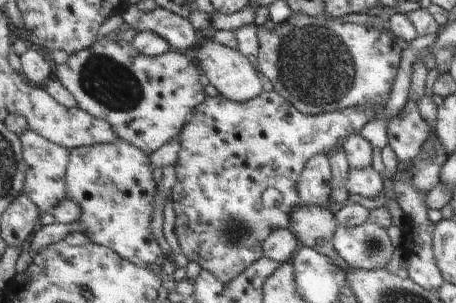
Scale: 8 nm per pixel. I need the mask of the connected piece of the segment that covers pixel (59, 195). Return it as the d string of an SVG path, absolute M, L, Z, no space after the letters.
M29 130L21 136L25 160L27 160L27 188L25 194L43 210L43 214L53 214L67 198L71 198L71 186L67 180L67 170L71 166L71 152L69 148L47 140L41 132Z

